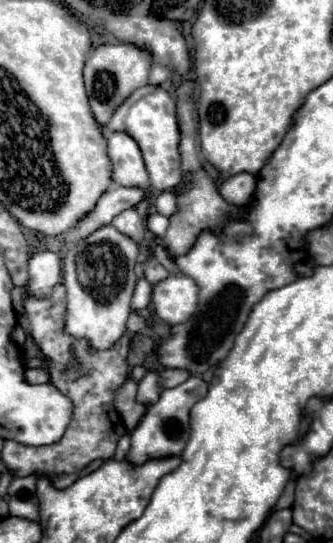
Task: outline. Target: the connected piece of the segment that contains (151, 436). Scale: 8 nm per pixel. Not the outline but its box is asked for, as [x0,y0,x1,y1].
[124,378,208,464]

